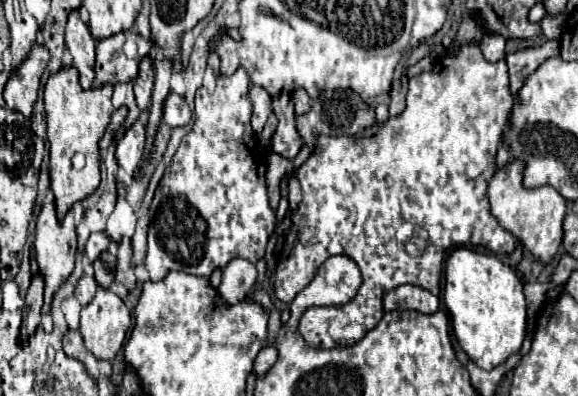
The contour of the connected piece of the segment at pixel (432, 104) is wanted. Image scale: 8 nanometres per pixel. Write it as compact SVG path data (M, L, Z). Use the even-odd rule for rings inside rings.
M461 45L453 55L441 55L431 71L419 73L409 79L407 107L399 117L389 117L387 123L371 129L373 135L339 135L319 137L317 149L301 165L297 177L303 189L303 201L293 213L293 227L285 235L283 249L275 269L275 295L291 303L293 297L311 283L319 265L331 255L349 255L363 273L363 285L353 301L343 307L313 307L299 321L299 333L317 349L349 347L361 341L383 317L383 295L399 285L413 283L433 295L439 295L441 263L447 249L457 245L483 247L491 253L513 253L517 239L505 231L489 213L487 185L495 173L495 155L501 145L501 135L509 119L513 95L509 89L509 73L505 59L495 63L485 61L479 45ZM411 221L423 225L429 233L423 255L409 257L399 249L395 233L401 223Z

